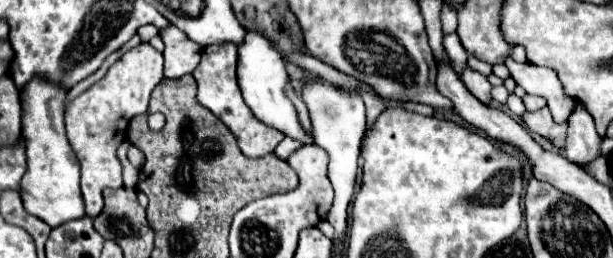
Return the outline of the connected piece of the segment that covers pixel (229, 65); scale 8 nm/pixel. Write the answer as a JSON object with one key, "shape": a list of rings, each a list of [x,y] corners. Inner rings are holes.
{"shape":[[[231,41],[227,43],[219,43],[219,45],[207,45],[201,53],[201,63],[197,65],[197,69],[193,71],[193,77],[199,85],[199,93],[197,99],[203,107],[207,107],[211,113],[215,113],[235,135],[239,149],[243,151],[245,157],[265,157],[269,153],[273,153],[273,149],[277,147],[277,143],[285,137],[281,135],[281,131],[261,123],[253,111],[245,105],[239,85],[237,85],[237,77],[235,77],[235,65],[237,65],[237,45],[233,45]]]}

